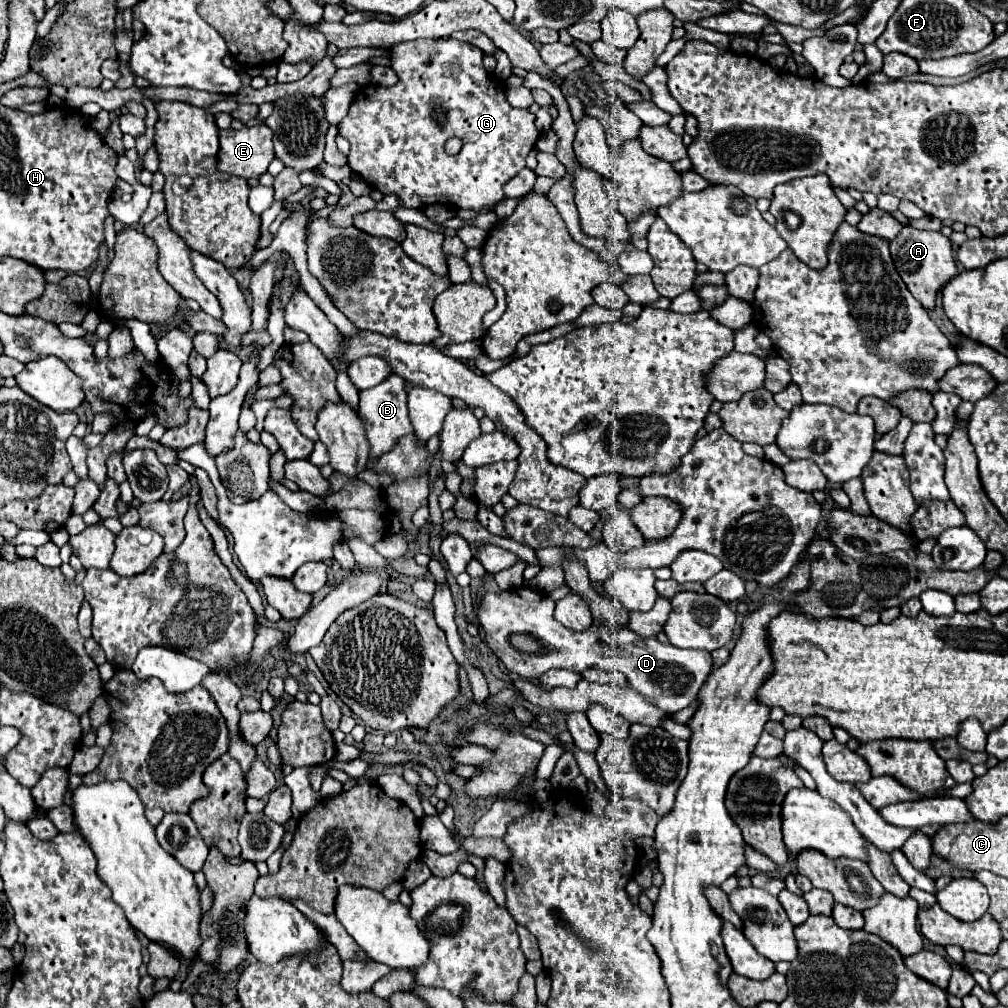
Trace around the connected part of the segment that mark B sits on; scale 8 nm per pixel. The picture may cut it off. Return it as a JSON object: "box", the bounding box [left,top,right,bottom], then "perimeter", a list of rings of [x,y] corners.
{"box":[358,373,412,457],"perimeter":[[[392,373],[380,385],[360,391],[360,409],[358,411],[362,411],[362,417],[366,419],[366,437],[372,447],[372,451],[370,451],[372,457],[390,451],[402,435],[408,435],[412,431],[412,423],[408,417],[408,397],[406,397],[404,385],[406,385],[404,379],[398,377],[396,373]]]}

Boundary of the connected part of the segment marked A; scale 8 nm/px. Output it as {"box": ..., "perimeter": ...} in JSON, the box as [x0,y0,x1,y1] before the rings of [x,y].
{"box":[890,225,958,309],"perimeter":[[[908,225],[892,239],[890,253],[892,253],[894,265],[896,265],[902,281],[906,283],[908,291],[922,303],[924,309],[932,309],[936,291],[944,283],[948,283],[954,275],[958,275],[952,241],[950,241],[950,237],[942,235],[940,231],[922,231],[922,229]]]}

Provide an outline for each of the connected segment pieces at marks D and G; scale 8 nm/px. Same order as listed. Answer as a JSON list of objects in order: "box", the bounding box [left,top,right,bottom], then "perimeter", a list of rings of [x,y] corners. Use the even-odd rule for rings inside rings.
[{"box":[478,587,712,715],"perimeter":[[[530,587],[510,589],[502,593],[486,593],[480,603],[478,621],[486,633],[488,647],[508,667],[528,679],[536,679],[548,669],[568,669],[582,673],[584,669],[598,667],[606,671],[620,671],[626,675],[628,685],[646,695],[658,709],[668,715],[688,707],[710,675],[712,657],[708,651],[680,649],[670,643],[660,643],[656,637],[640,637],[632,629],[610,629],[604,621],[592,623],[586,631],[566,629],[554,619],[555,603],[542,591]]]},{"box":[338,37,540,211],"perimeter":[[[452,37],[416,39],[394,45],[390,63],[398,75],[398,83],[392,87],[362,85],[348,115],[338,125],[338,133],[346,137],[352,147],[348,155],[350,169],[370,183],[370,187],[398,195],[404,207],[424,209],[432,203],[444,203],[456,209],[488,211],[502,201],[504,183],[526,167],[524,159],[534,149],[540,133],[528,109],[514,109],[508,103],[504,81],[484,69],[482,57],[484,53],[478,47]],[[450,137],[464,141],[462,151],[454,157],[444,151],[444,143]]]}]

